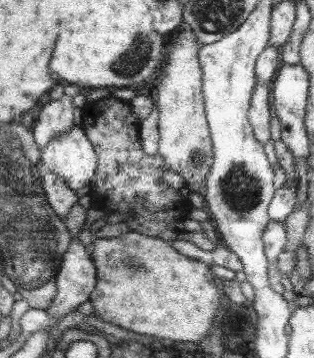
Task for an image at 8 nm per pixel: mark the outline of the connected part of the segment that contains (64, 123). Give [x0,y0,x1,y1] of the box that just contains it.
[33,96,73,148]

